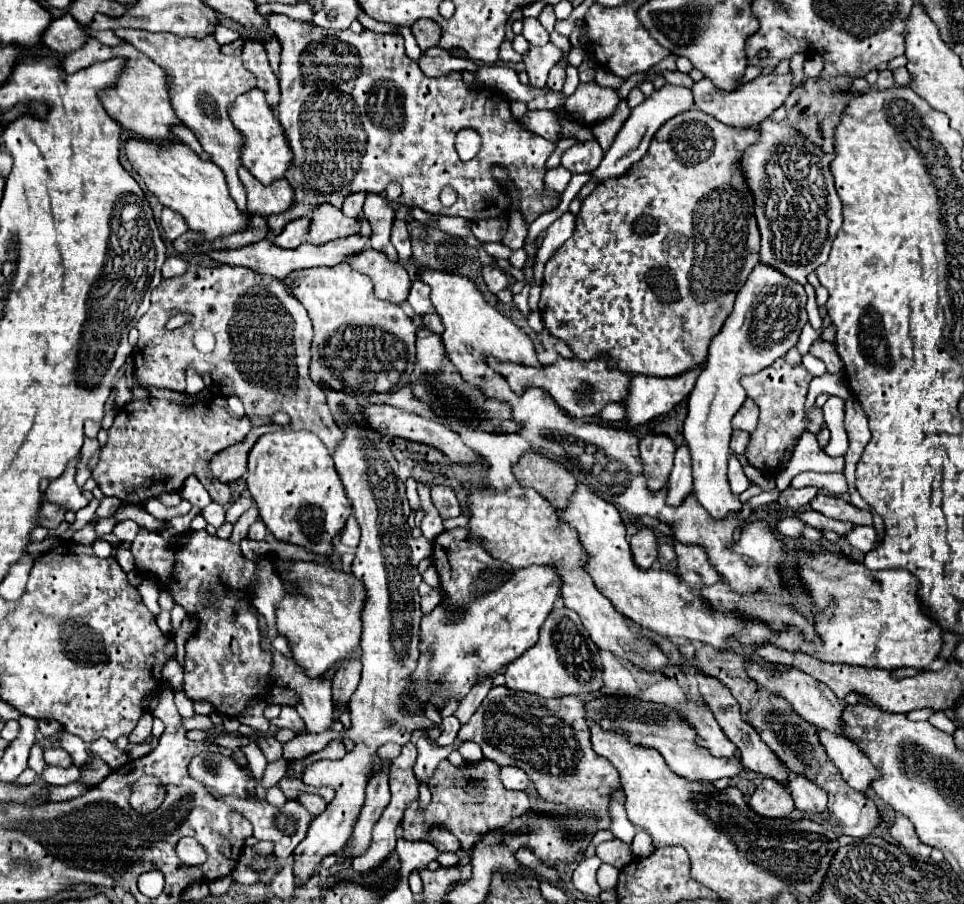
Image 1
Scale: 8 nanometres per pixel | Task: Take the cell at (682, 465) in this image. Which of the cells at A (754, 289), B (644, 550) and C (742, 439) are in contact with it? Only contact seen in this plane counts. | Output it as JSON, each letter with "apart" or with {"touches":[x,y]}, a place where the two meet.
{"A":{"touches":[691,466]},"B":"apart","C":"apart"}

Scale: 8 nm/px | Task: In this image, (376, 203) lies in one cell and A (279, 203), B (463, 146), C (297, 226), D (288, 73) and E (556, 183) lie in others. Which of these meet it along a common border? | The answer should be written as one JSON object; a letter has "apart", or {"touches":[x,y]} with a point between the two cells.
{"A":"apart","B":"apart","C":"apart","D":{"touches":[375,192]},"E":"apart"}

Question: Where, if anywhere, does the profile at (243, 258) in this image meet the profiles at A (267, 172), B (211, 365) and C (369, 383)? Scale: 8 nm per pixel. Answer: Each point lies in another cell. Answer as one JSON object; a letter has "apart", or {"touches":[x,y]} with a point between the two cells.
{"A":"apart","B":{"touches":[254,271]},"C":{"touches":[313,267]}}

